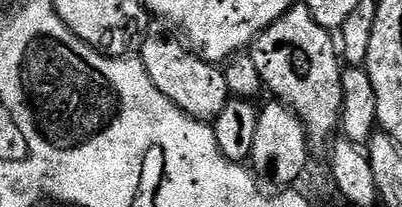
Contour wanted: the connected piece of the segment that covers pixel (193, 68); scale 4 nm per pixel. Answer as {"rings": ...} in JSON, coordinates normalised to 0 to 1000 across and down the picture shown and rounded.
{"rings":[[[366,155],[348,222],[348,290],[378,401],[388,401],[393,435],[470,565],[490,585],[530,589],[557,536],[565,488],[575,483],[560,348],[540,309],[495,275],[480,232],[460,213],[453,222],[428,164],[383,155]]]}

